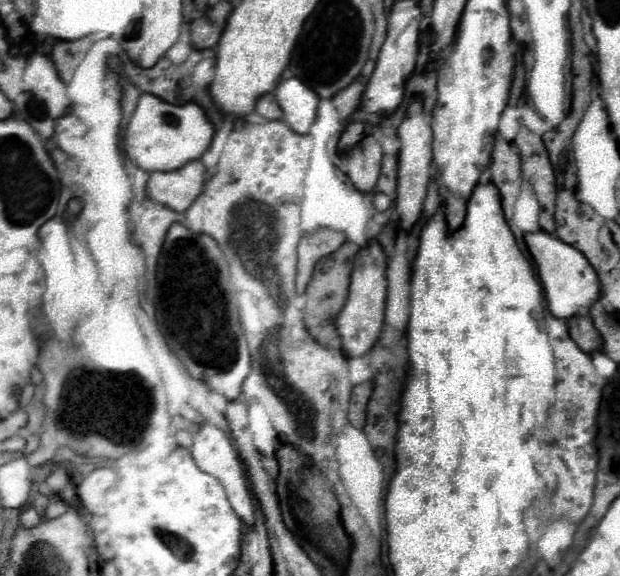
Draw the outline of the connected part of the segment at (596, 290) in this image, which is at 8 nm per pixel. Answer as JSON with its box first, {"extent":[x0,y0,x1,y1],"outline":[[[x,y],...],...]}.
{"extent":[525,230,601,320],"outline":[[[543,230],[525,234],[525,242],[536,266],[547,308],[555,318],[569,320],[571,316],[579,314],[581,308],[589,308],[593,302],[597,302],[597,298],[601,298],[599,278],[593,266],[589,266],[589,260],[585,258],[585,254],[581,254],[577,248],[561,242],[559,238],[553,238]]]}

